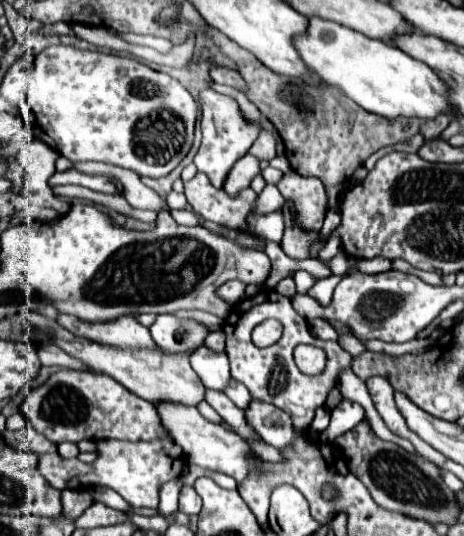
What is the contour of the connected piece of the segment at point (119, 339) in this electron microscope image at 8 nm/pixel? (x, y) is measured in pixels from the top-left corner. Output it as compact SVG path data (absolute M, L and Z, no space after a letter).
M59 315L57 321L71 331L73 335L87 337L97 343L115 345L115 347L153 347L149 329L143 327L135 317L123 315L117 323L81 323L73 315Z

